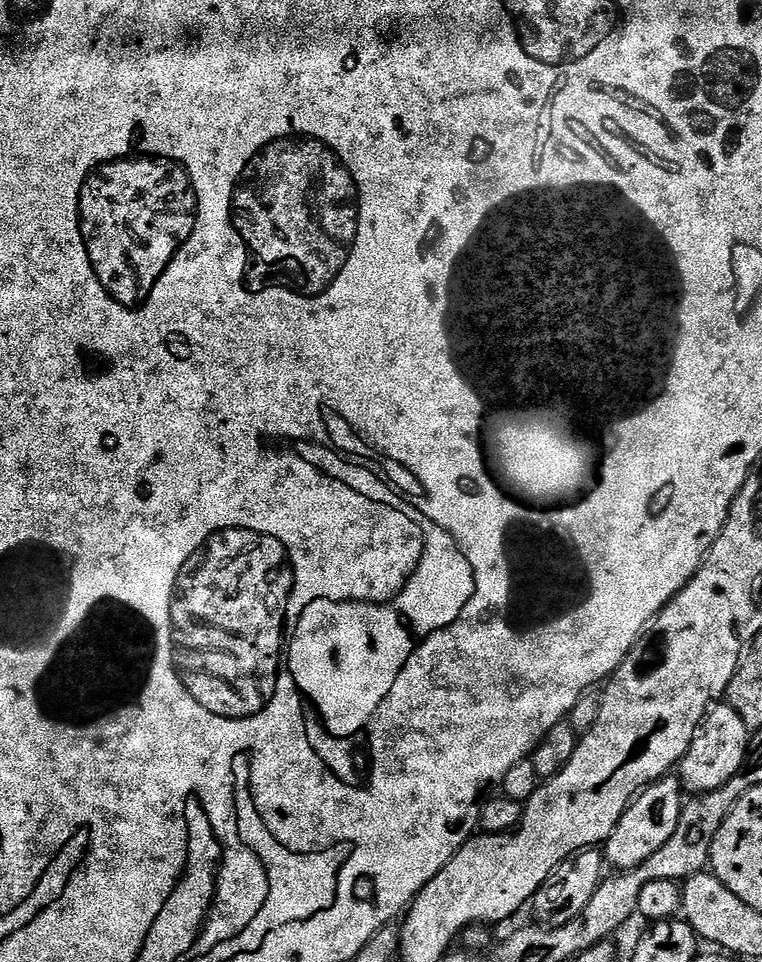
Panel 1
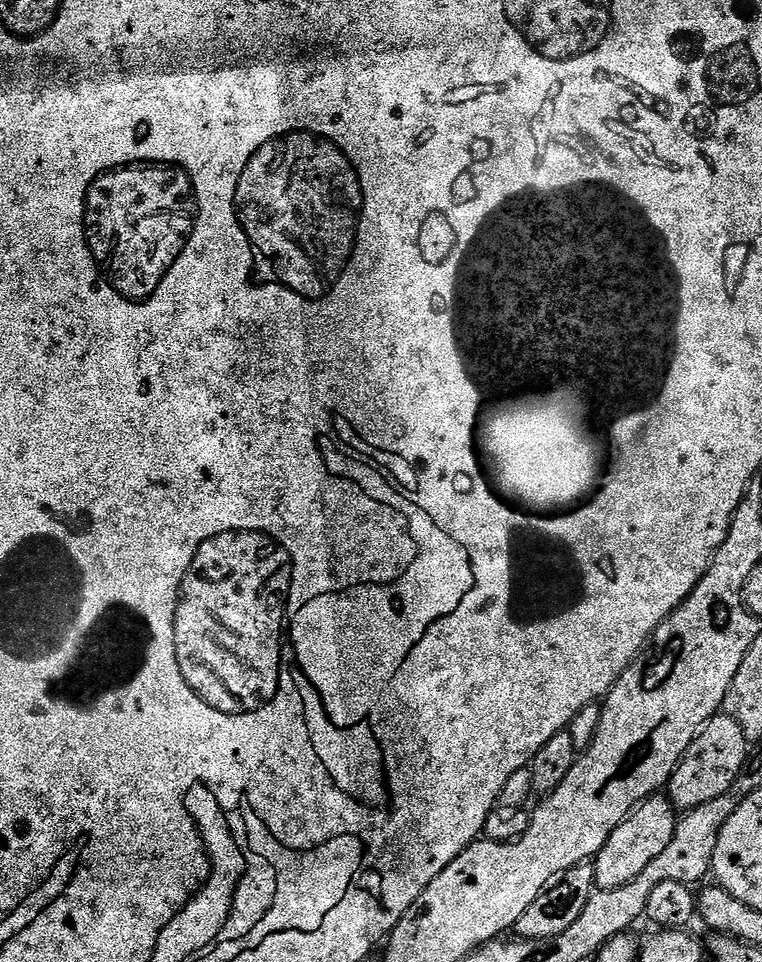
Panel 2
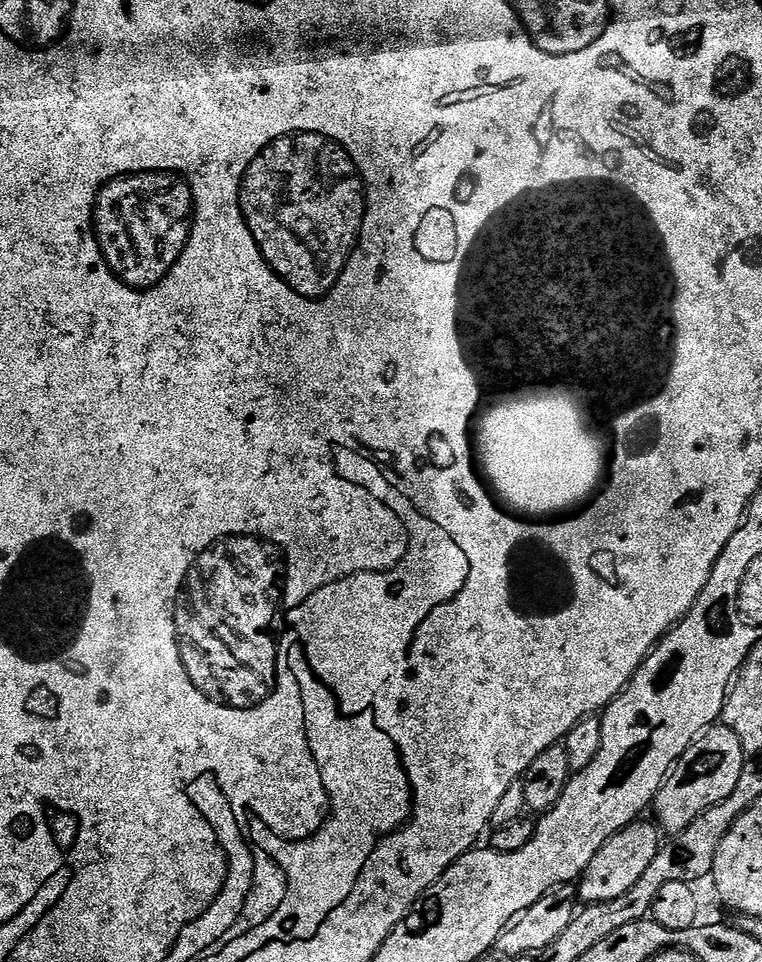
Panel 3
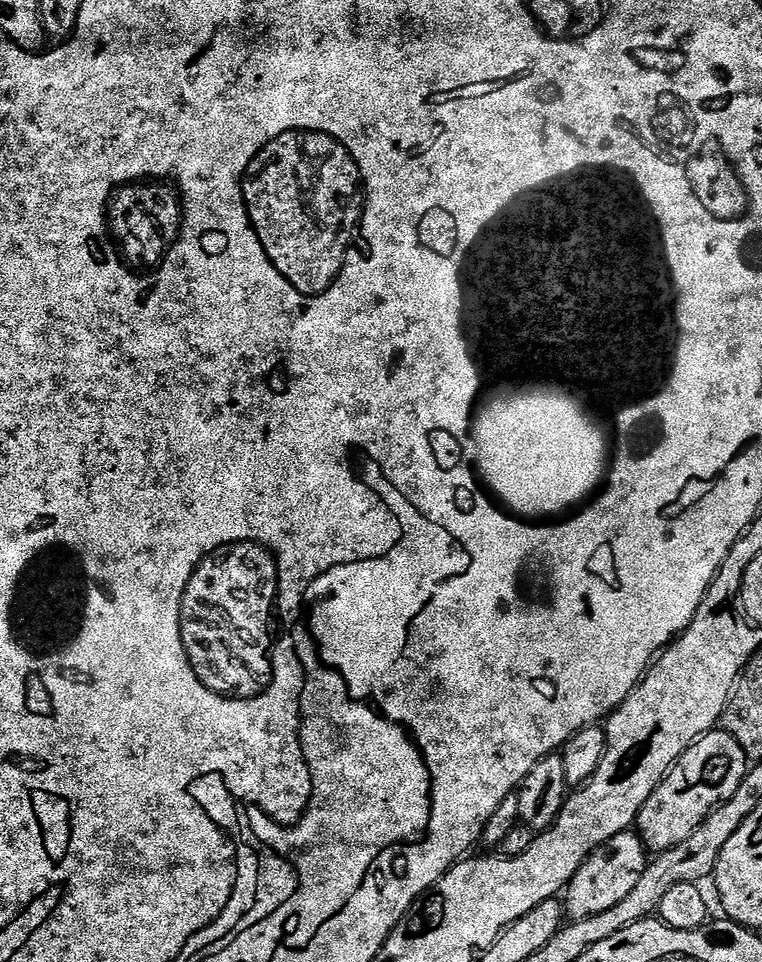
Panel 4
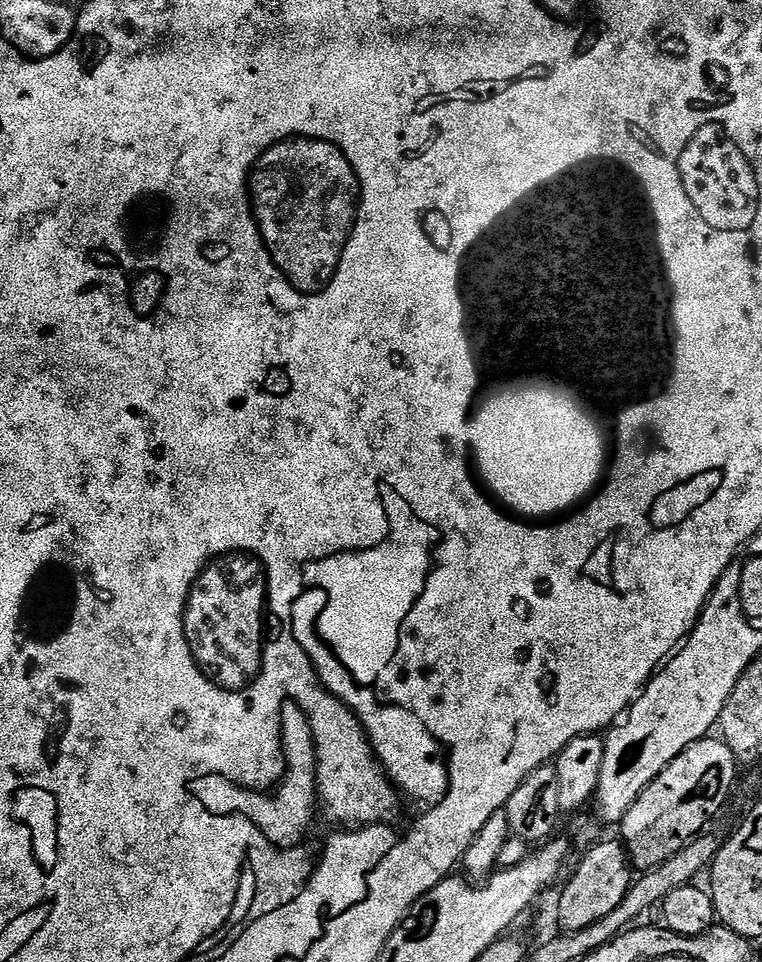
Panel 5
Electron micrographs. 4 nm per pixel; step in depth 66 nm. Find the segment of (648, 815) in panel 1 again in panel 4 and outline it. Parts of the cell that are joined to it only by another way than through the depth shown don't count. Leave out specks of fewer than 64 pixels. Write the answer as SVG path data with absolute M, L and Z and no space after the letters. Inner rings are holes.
M629 830L614 834L600 848L595 848L588 856L578 874L568 883L562 896L562 903L569 921L582 918L594 918L594 914L603 914L610 910L638 886L638 878L647 870L650 863L650 853L644 847L643 840L635 831Z

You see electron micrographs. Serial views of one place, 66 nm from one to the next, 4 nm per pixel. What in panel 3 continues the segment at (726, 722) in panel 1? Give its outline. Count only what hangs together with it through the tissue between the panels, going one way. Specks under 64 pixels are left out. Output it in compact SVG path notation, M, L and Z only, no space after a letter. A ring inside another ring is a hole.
M723 726L709 728L689 746L686 754L682 754L658 790L654 801L655 823L668 834L686 831L699 816L710 810L710 806L718 806L734 794L738 778L742 778L744 773L745 763L744 747L734 730Z

